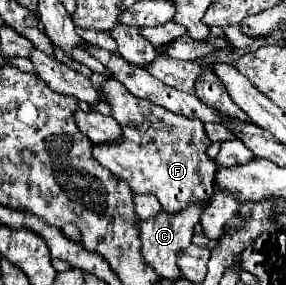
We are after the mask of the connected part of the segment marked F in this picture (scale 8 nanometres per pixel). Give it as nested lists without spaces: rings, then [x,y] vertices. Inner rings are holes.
[[[105,80],[101,88],[113,108],[111,116],[123,126],[123,138],[93,146],[95,160],[119,180],[127,182],[135,194],[155,194],[163,210],[169,214],[177,214],[185,210],[185,206],[209,200],[213,194],[213,174],[217,164],[215,158],[207,156],[211,142],[205,138],[203,124],[173,114],[149,100],[139,100],[117,80]]]

